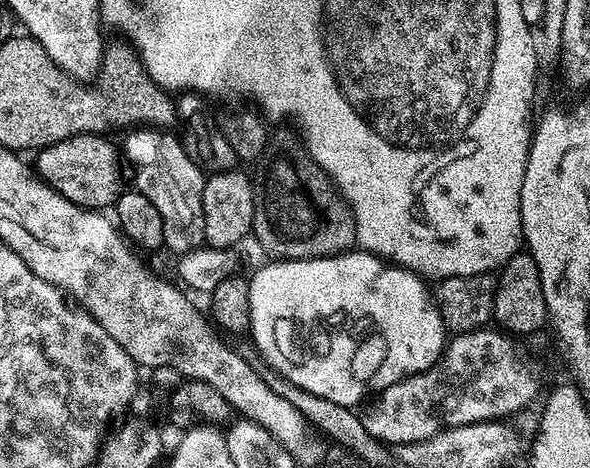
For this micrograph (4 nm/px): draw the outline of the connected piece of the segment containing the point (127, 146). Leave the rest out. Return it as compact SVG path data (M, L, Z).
M134 128L120 142L120 150L138 171L134 174L133 189L138 190L152 204L156 204L156 212L164 220L164 246L174 256L181 256L190 250L201 247L206 241L204 236L204 171L184 152L181 141L170 132L158 128Z

